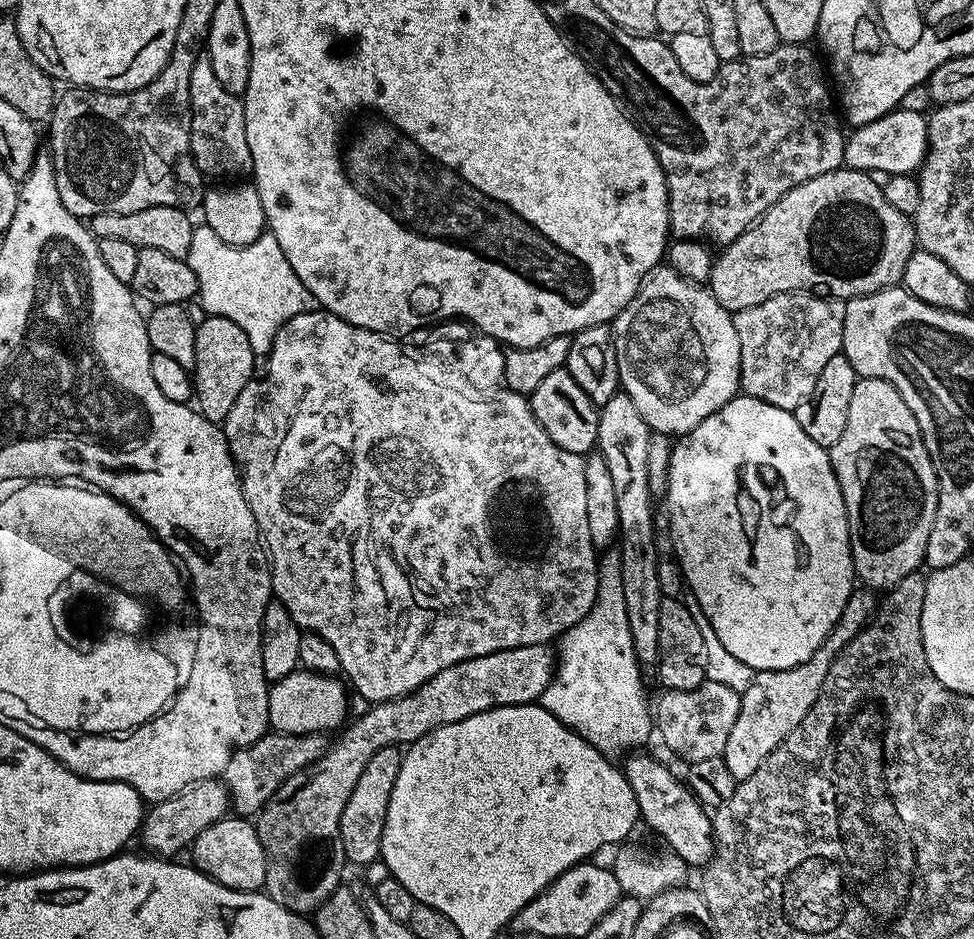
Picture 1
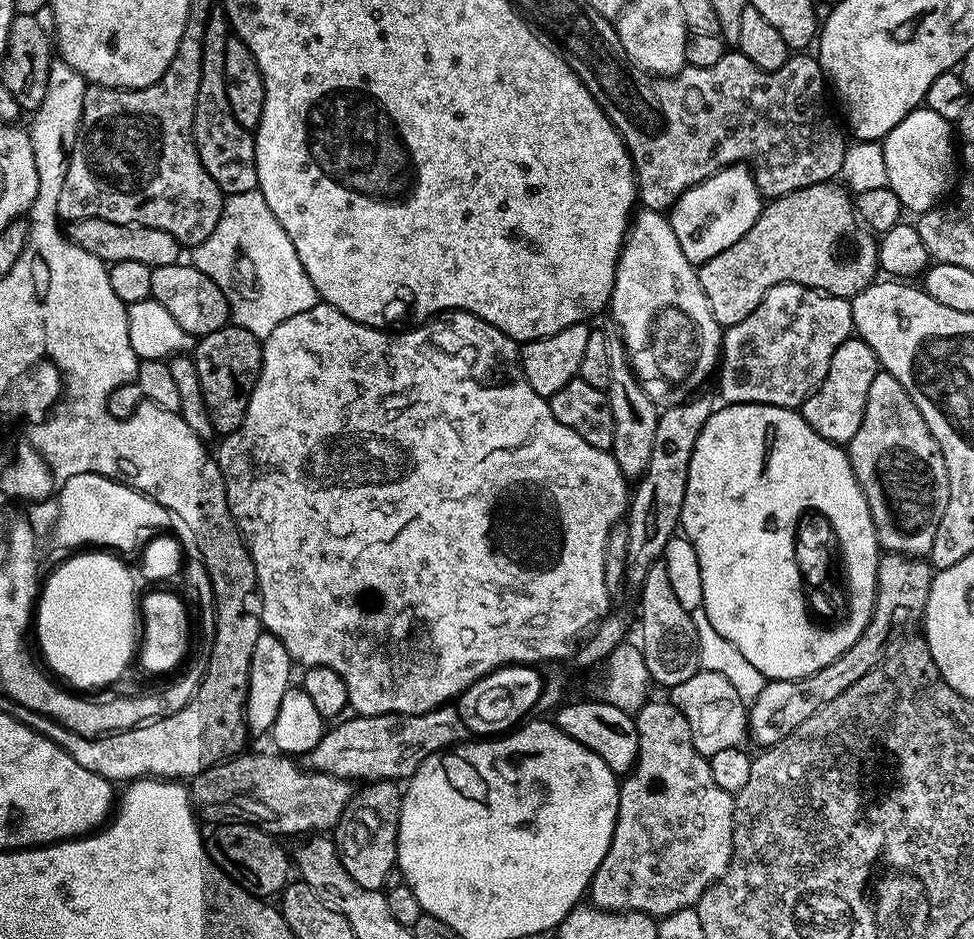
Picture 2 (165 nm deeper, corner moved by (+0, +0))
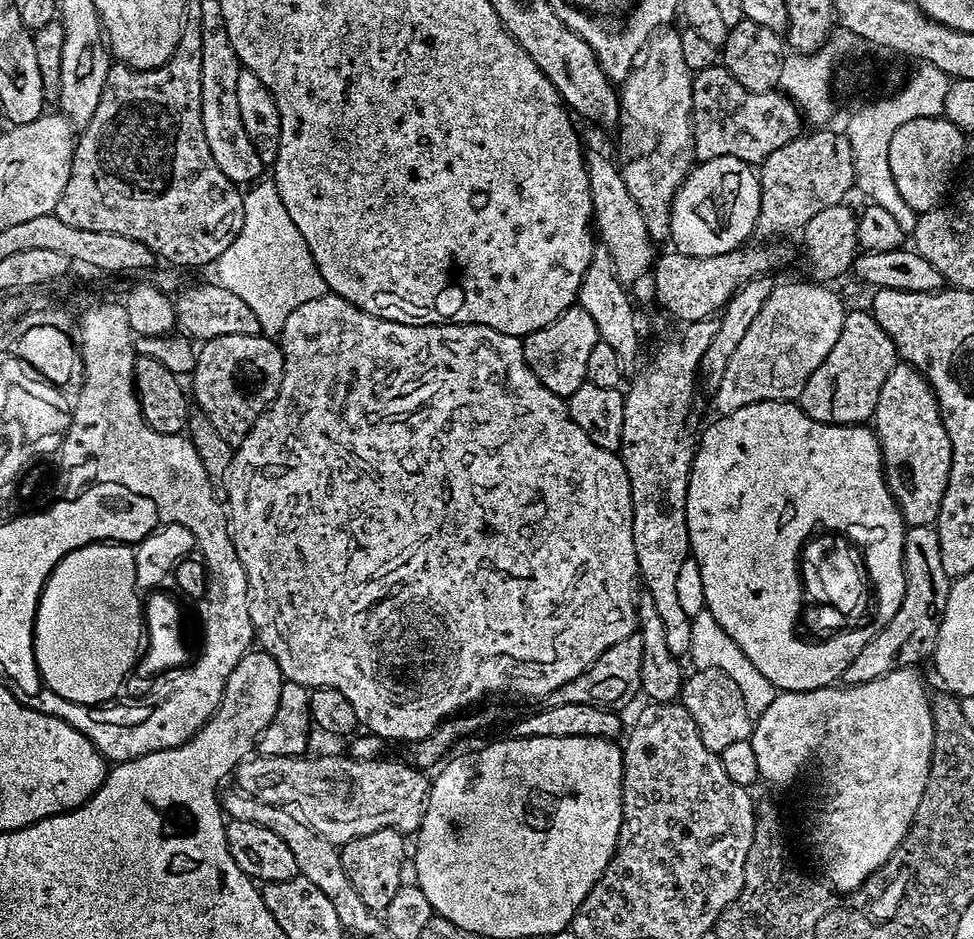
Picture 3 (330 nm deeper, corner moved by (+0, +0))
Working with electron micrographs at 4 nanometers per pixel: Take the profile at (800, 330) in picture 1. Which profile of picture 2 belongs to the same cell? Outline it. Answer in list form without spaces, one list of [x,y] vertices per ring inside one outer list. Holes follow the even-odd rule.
[[[779,284],[765,294],[762,302],[742,322],[724,328],[722,332],[722,355],[718,365],[718,380],[720,376],[720,392],[718,396],[724,404],[773,404],[779,408],[799,409],[804,399],[820,385],[822,378],[826,378],[826,370],[830,370],[830,358],[834,358],[834,350],[842,346],[844,340],[853,335],[852,327],[852,301],[842,296],[832,296],[829,292],[819,292],[817,288],[807,288],[801,284]]]

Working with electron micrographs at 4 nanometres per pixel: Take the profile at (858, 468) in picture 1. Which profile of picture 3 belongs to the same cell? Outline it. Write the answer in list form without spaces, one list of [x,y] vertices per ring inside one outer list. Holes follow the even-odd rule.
[[[898,362],[878,394],[878,406],[871,418],[884,458],[884,480],[908,528],[935,525],[942,498],[948,489],[952,447],[946,434],[940,403],[925,373],[912,364]]]

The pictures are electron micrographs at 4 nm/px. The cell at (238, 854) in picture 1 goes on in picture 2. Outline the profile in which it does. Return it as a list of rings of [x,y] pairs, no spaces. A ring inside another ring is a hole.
[[[224,822],[213,827],[209,836],[206,836],[208,856],[235,884],[242,885],[251,896],[272,898],[289,883],[290,856],[284,853],[284,848],[277,837],[263,832],[255,824],[239,822]]]

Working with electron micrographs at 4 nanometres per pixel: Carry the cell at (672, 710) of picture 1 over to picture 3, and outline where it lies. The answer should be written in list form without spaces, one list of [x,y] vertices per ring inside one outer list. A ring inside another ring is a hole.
[[[722,670],[693,671],[685,679],[678,700],[690,714],[690,718],[694,718],[694,726],[698,726],[698,734],[702,742],[706,742],[706,746],[712,752],[719,754],[722,750],[726,750],[726,746],[751,737],[754,717],[747,713],[746,703],[743,701],[742,692],[737,683]]]

